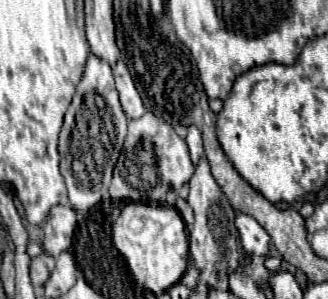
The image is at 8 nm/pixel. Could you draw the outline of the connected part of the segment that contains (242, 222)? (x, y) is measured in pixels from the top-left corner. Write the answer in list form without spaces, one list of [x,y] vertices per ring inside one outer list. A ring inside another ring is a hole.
[[[239,213],[235,217],[235,225],[239,229],[239,235],[241,235],[241,245],[243,245],[243,251],[245,253],[251,253],[251,255],[267,255],[269,253],[269,245],[271,245],[271,237],[269,233],[249,215],[243,215]]]

